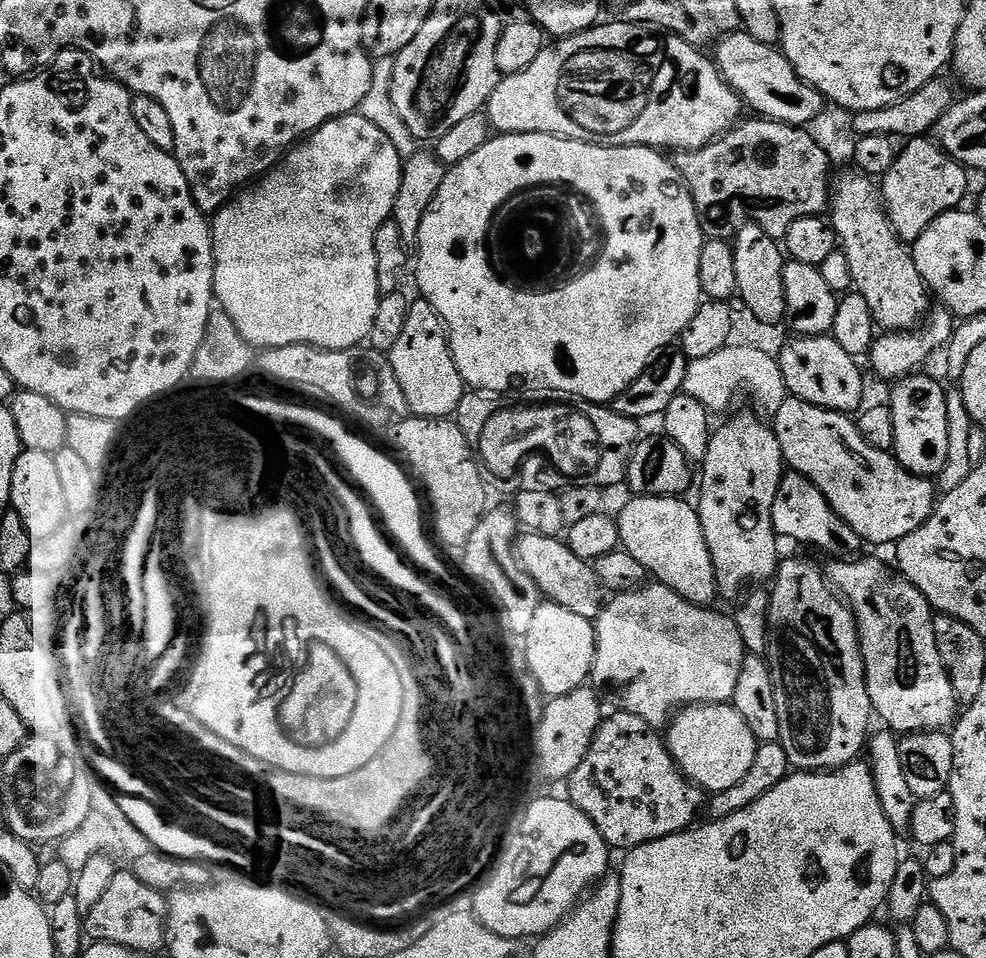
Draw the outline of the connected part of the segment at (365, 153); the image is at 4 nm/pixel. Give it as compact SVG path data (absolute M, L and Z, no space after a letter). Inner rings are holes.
M359 114L339 116L328 120L317 132L312 133L303 142L297 143L271 172L252 186L257 188L249 187L241 191L211 217L212 245L216 263L214 300L233 319L238 334L246 343L251 344L256 350L307 344L318 349L346 351L348 348L361 347L371 337L374 314L378 314L378 302L382 295L378 286L378 258L374 254L374 238L378 234L378 226L385 224L392 215L392 207L398 198L403 173L404 161L382 130L378 130L372 122Z

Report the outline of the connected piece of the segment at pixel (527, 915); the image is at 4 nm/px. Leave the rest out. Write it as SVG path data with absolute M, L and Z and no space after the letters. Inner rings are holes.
M544 796L541 800L534 801L521 814L520 821L514 828L515 824L505 835L498 859L493 863L486 879L475 889L477 892L472 900L471 911L480 924L494 934L519 942L523 936L539 938L564 921L564 917L581 903L585 893L609 875L610 849L602 834L598 834L598 826L594 826L594 822L590 822L590 818L586 818L586 814L582 814L582 810L578 810L578 806L574 806L567 798L559 800L556 796Z

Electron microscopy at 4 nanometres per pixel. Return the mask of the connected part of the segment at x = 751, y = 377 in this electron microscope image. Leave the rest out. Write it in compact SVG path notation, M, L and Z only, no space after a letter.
M748 345L726 347L718 350L718 354L691 361L686 370L683 395L698 398L698 402L702 402L702 406L706 406L709 413L727 413L727 408L731 406L732 399L739 394L740 388L749 388L753 398L768 411L768 414L774 414L778 406L782 406L782 402L790 396L779 359Z

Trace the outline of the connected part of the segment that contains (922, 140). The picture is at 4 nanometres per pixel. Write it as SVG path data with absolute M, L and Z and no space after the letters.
M918 136L909 139L905 144L908 145L899 149L896 161L892 163L890 170L884 173L879 189L888 220L895 228L897 236L905 242L914 242L930 226L930 222L934 222L934 218L959 209L963 205L960 203L968 196L968 176L970 177L970 172L963 164L957 162L952 155L944 151L935 139L928 136Z

